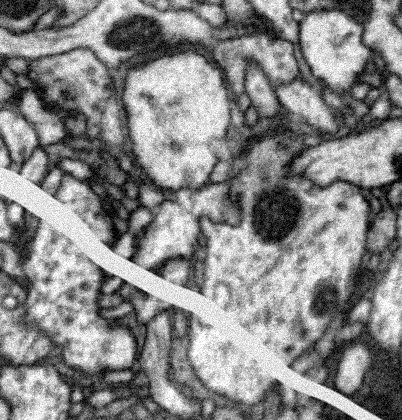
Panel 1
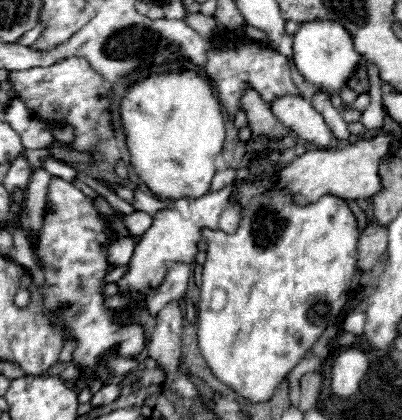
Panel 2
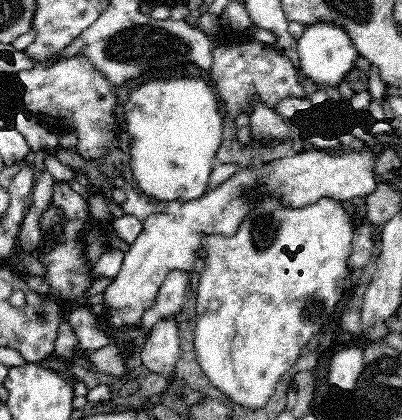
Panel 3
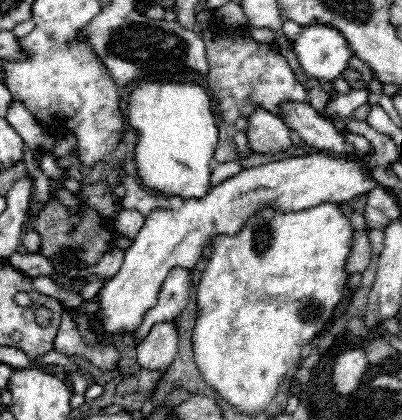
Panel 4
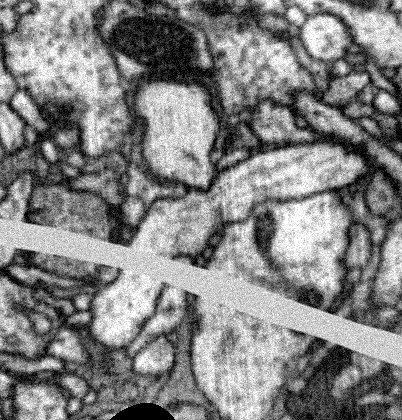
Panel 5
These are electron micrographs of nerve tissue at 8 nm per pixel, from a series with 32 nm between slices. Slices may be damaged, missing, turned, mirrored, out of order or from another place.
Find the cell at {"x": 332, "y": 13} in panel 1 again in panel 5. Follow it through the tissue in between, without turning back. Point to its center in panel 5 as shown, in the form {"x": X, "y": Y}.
{"x": 325, "y": 36}

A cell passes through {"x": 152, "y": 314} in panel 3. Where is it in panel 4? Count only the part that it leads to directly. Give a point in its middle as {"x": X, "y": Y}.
{"x": 173, "y": 297}

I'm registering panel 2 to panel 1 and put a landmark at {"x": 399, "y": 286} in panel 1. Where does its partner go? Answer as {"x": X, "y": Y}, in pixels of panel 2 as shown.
{"x": 393, "y": 299}

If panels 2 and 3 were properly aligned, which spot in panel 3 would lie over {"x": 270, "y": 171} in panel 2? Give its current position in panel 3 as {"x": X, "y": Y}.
{"x": 270, "y": 167}

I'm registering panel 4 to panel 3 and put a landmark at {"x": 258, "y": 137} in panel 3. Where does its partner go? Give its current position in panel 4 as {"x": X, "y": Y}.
{"x": 257, "y": 138}

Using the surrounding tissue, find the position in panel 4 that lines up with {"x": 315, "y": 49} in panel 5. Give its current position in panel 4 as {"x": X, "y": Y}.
{"x": 311, "y": 64}

